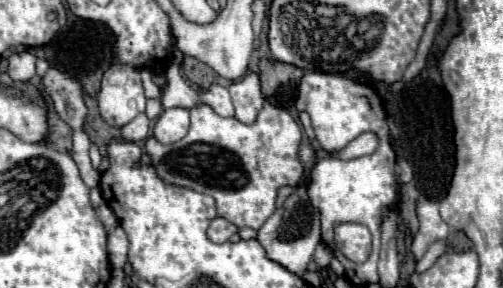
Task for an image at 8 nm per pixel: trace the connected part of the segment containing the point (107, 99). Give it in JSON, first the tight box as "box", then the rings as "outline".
{"box":[98,64,144,128],"outline":[[[112,64],[104,76],[98,92],[100,116],[110,124],[122,128],[140,112],[144,112],[144,88],[140,70],[132,66]]]}

